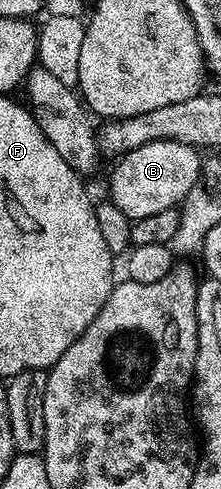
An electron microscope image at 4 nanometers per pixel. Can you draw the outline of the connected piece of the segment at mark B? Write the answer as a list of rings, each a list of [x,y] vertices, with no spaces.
[[[154,141],[145,143],[136,149],[128,149],[126,153],[118,158],[115,170],[111,173],[111,193],[109,200],[125,215],[130,217],[132,222],[145,219],[145,215],[157,215],[157,211],[165,211],[181,206],[185,197],[189,194],[194,185],[201,181],[201,156],[200,150],[193,145],[177,143],[176,141]]]

